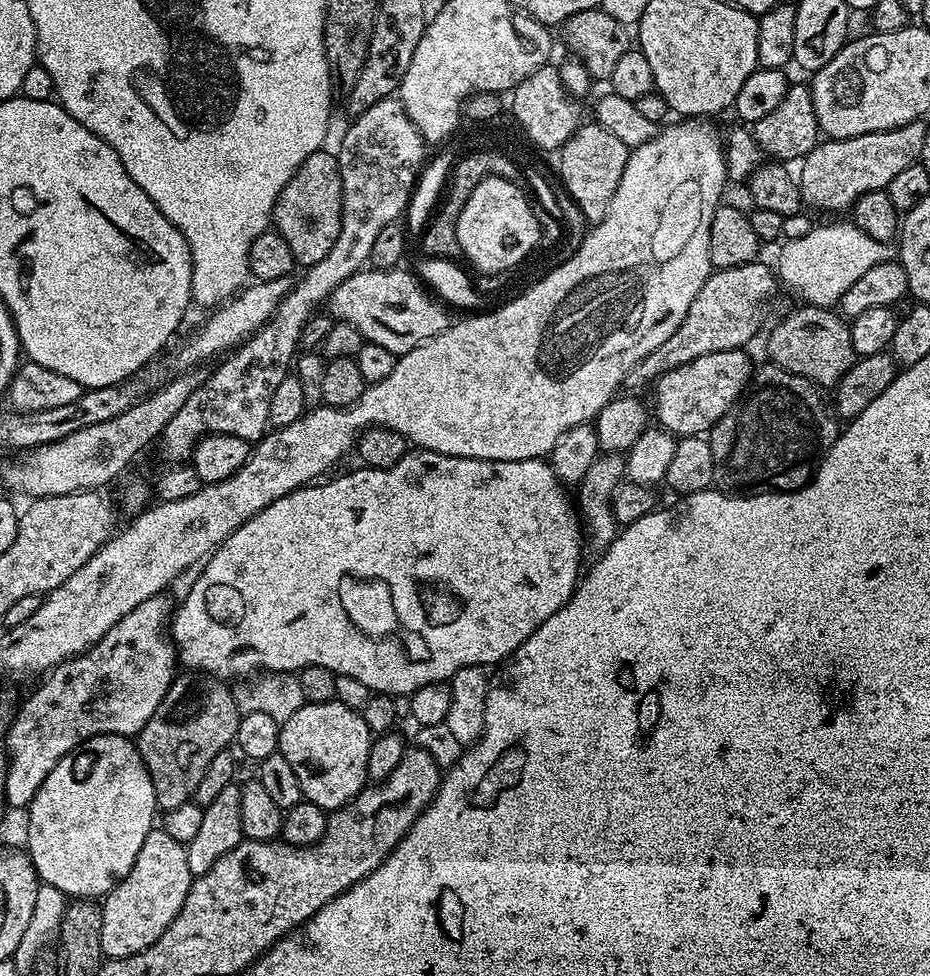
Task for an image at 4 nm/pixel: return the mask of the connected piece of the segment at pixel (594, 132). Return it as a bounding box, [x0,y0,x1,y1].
[558,122,629,225]

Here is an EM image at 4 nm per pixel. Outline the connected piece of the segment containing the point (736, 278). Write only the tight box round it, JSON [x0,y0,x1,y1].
[623,262,778,390]

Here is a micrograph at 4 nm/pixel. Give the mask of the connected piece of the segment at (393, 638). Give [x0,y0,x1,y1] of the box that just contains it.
[170,450,585,697]

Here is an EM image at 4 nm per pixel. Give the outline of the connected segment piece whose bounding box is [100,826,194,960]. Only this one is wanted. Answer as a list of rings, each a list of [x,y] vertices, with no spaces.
[[[153,827],[152,832],[146,834],[146,842],[142,842],[142,850],[138,850],[138,858],[134,858],[134,866],[130,866],[130,874],[126,874],[100,904],[105,957],[126,958],[154,946],[170,922],[174,922],[178,910],[182,910],[193,879],[190,865],[186,863],[186,845],[170,838],[163,827]]]

